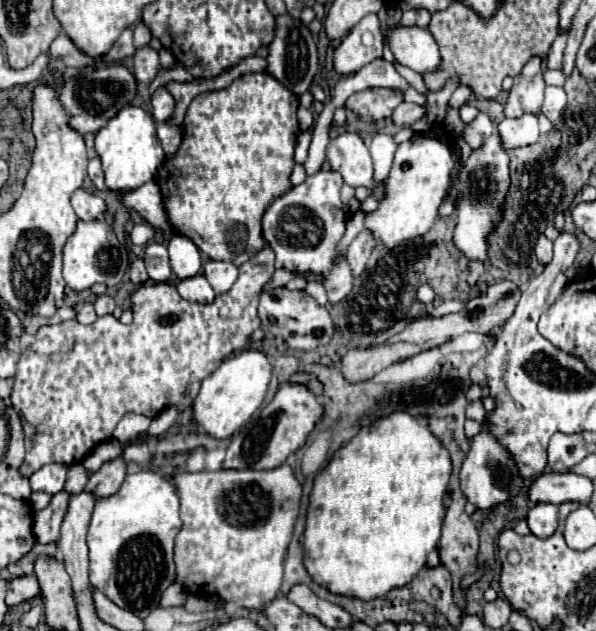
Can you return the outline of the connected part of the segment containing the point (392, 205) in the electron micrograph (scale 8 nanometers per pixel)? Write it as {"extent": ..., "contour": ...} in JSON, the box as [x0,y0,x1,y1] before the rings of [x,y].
{"extent":[365,137,457,249],"contour":[[[413,137],[403,141],[395,153],[395,161],[385,185],[385,197],[375,213],[365,217],[365,227],[377,241],[389,249],[425,235],[439,219],[439,207],[451,187],[451,173],[457,169],[457,157],[449,145],[433,137]]]}

